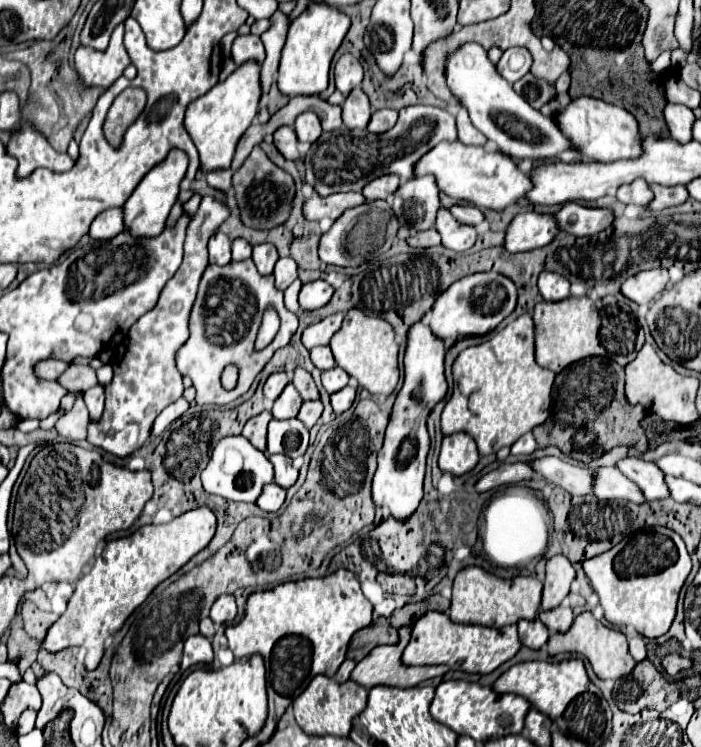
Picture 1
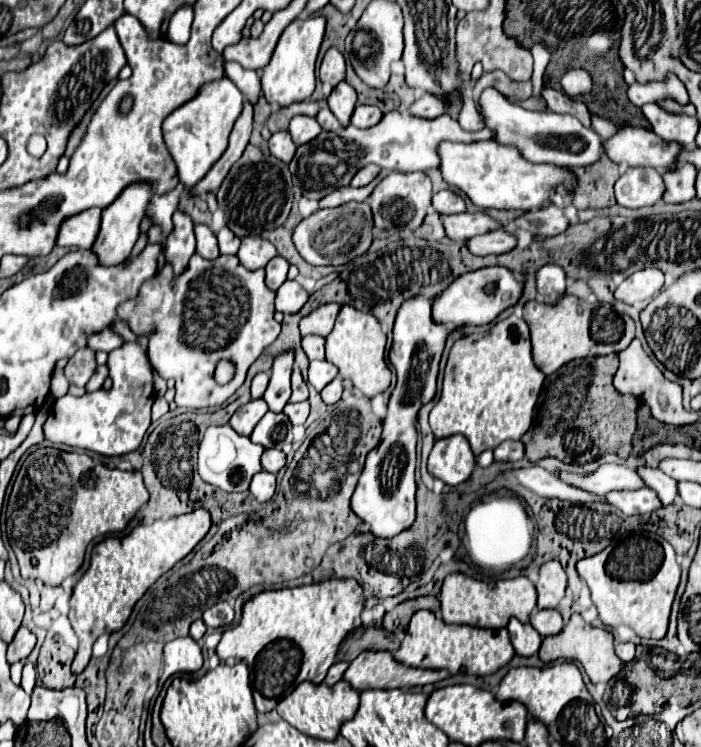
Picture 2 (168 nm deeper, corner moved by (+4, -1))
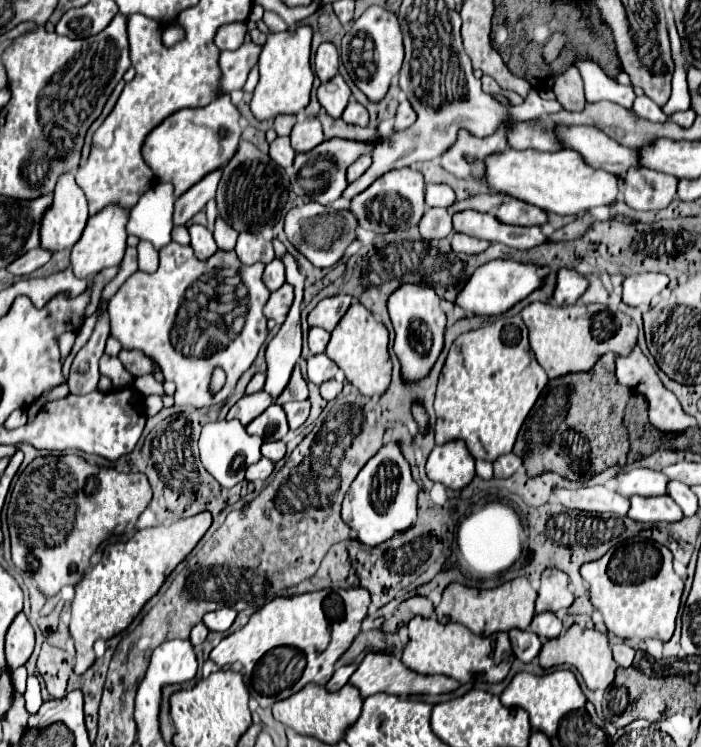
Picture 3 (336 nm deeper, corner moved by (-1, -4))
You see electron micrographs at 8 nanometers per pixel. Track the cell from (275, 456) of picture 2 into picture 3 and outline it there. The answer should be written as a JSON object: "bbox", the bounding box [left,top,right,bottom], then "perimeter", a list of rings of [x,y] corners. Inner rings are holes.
{"bbox":[262,440,286,462],"perimeter":[[[278,440],[278,442],[264,442],[262,444],[262,456],[270,458],[272,462],[282,460],[284,454],[286,454],[286,444],[282,440]]]}

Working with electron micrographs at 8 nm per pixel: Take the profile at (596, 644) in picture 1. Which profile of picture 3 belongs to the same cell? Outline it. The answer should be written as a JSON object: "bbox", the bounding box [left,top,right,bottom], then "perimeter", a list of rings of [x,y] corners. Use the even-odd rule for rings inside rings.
{"bbox":[538,624,616,690],"perimeter":[[[572,624],[564,636],[558,636],[554,640],[546,640],[540,654],[538,654],[538,660],[540,660],[542,668],[552,668],[552,666],[560,666],[560,664],[574,666],[582,674],[584,684],[590,690],[606,690],[612,684],[614,672],[616,672],[616,662],[612,658],[612,650],[608,646],[606,634],[602,634],[598,630],[582,628],[578,624]]]}

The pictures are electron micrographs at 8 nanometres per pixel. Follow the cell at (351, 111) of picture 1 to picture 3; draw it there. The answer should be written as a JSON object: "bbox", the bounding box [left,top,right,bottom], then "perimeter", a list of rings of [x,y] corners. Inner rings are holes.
{"bbox":[316,74,350,118],"perimeter":[[[336,74],[334,78],[330,78],[330,82],[320,84],[316,90],[318,102],[320,106],[332,116],[332,118],[340,118],[342,110],[346,108],[348,100],[350,100],[350,88],[348,84],[342,80],[340,74]]]}

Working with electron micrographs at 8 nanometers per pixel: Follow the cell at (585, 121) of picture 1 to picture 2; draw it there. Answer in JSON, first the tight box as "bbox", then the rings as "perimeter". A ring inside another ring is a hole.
{"bbox":[603,125,681,167],"perimeter":[[[619,125],[619,131],[603,141],[603,151],[613,163],[627,163],[627,165],[649,165],[649,167],[671,167],[675,157],[681,153],[681,145],[667,143],[659,139],[649,129]]]}

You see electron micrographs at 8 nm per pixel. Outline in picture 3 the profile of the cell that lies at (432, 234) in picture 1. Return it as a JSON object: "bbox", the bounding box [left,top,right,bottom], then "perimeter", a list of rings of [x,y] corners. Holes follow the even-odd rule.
{"bbox":[422,208,452,238],"perimeter":[[[432,208],[422,216],[422,236],[430,238],[444,238],[452,232],[452,214],[446,208]]]}

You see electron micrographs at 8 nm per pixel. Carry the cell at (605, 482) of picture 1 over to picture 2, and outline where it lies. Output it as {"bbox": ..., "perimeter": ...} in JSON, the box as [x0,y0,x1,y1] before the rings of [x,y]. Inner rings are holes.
{"bbox":[607,487,661,515],"perimeter":[[[649,487],[637,491],[613,491],[607,493],[607,501],[625,515],[643,515],[661,507],[661,501]]]}

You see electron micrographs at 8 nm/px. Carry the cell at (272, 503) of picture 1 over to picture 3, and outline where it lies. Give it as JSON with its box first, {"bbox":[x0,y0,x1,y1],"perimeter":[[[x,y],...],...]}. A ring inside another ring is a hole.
{"bbox":[246,458,274,482],"perimeter":[[[260,458],[254,466],[250,466],[246,470],[246,480],[262,482],[262,480],[266,480],[272,474],[272,470],[274,470],[274,464],[268,458]]]}

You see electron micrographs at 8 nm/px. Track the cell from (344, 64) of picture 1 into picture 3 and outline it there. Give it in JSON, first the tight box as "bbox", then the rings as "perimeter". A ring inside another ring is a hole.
{"bbox":[314,42,338,82],"perimeter":[[[322,42],[314,56],[314,70],[320,82],[328,82],[338,74],[338,50],[332,42]]]}

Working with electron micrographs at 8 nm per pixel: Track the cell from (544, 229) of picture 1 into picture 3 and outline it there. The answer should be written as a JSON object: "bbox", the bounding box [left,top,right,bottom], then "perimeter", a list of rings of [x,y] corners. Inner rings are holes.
{"bbox":[452,234,490,254],"perimeter":[[[454,234],[452,236],[452,250],[454,252],[462,252],[462,254],[478,254],[482,250],[486,250],[490,246],[490,242],[486,240],[478,240],[474,236],[466,236],[466,234]]]}

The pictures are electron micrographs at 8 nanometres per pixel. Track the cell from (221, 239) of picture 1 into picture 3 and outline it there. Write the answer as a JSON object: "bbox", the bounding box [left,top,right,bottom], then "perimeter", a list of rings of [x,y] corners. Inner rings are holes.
{"bbox":[188,224,218,260],"perimeter":[[[192,224],[192,226],[188,226],[188,232],[190,232],[190,238],[192,238],[190,246],[194,248],[194,256],[198,260],[208,260],[218,250],[218,246],[212,238],[212,232],[206,226]]]}

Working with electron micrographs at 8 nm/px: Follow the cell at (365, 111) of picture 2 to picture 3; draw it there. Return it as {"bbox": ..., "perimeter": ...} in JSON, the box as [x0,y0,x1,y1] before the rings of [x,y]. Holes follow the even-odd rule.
{"bbox":[342,98,368,126],"perimeter":[[[354,98],[348,102],[344,114],[342,114],[342,120],[346,124],[358,124],[358,126],[366,126],[368,124],[368,112],[364,106],[360,106]]]}

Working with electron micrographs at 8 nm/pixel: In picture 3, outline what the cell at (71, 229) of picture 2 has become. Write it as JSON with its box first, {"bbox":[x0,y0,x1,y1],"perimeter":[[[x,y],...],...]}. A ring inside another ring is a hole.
{"bbox":[42,174,88,252],"perimeter":[[[62,174],[54,188],[50,210],[42,216],[42,246],[58,252],[74,246],[82,236],[88,220],[88,204],[82,188],[74,182],[74,174]]]}

